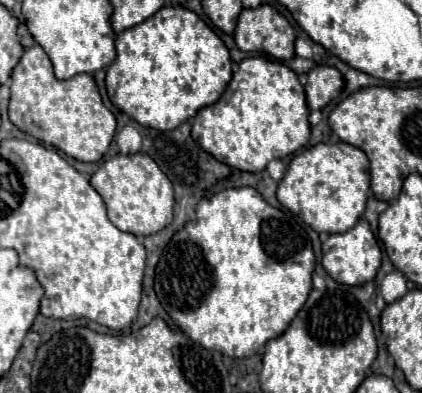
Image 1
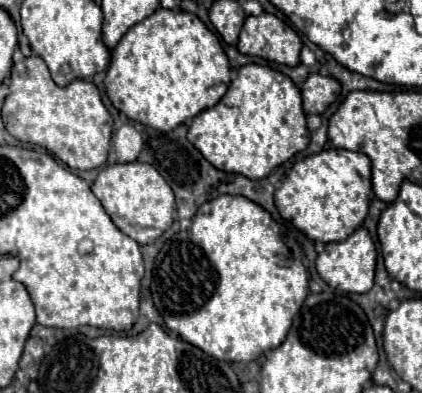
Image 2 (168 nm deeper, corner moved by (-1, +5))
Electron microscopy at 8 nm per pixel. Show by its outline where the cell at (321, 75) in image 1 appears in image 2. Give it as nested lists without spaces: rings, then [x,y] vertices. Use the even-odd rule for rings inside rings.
[[[309,73],[309,77],[301,83],[305,113],[321,115],[339,97],[339,93],[341,93],[341,83],[335,77]]]

